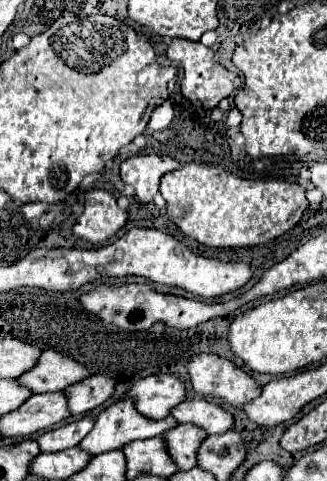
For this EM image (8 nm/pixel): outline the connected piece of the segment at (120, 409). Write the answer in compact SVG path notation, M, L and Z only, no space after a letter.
M121 401L121 403L115 403L115 405L109 405L107 409L103 409L97 419L95 419L95 425L93 429L83 437L83 441L79 443L79 449L85 451L85 453L91 453L91 455L97 455L97 453L105 453L105 451L111 451L111 449L121 449L125 443L129 441L135 441L135 439L147 439L147 437L157 437L161 435L165 429L171 429L177 421L173 417L169 419L159 419L159 421L151 421L147 417L143 417L141 413L137 413L133 409L133 403L131 401Z

